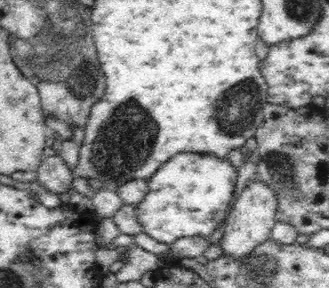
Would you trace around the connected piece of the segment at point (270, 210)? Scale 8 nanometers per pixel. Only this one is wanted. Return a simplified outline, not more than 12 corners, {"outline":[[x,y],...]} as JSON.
{"outline":[[249,180],[226,218],[223,254],[241,259],[270,239],[278,197]]}

